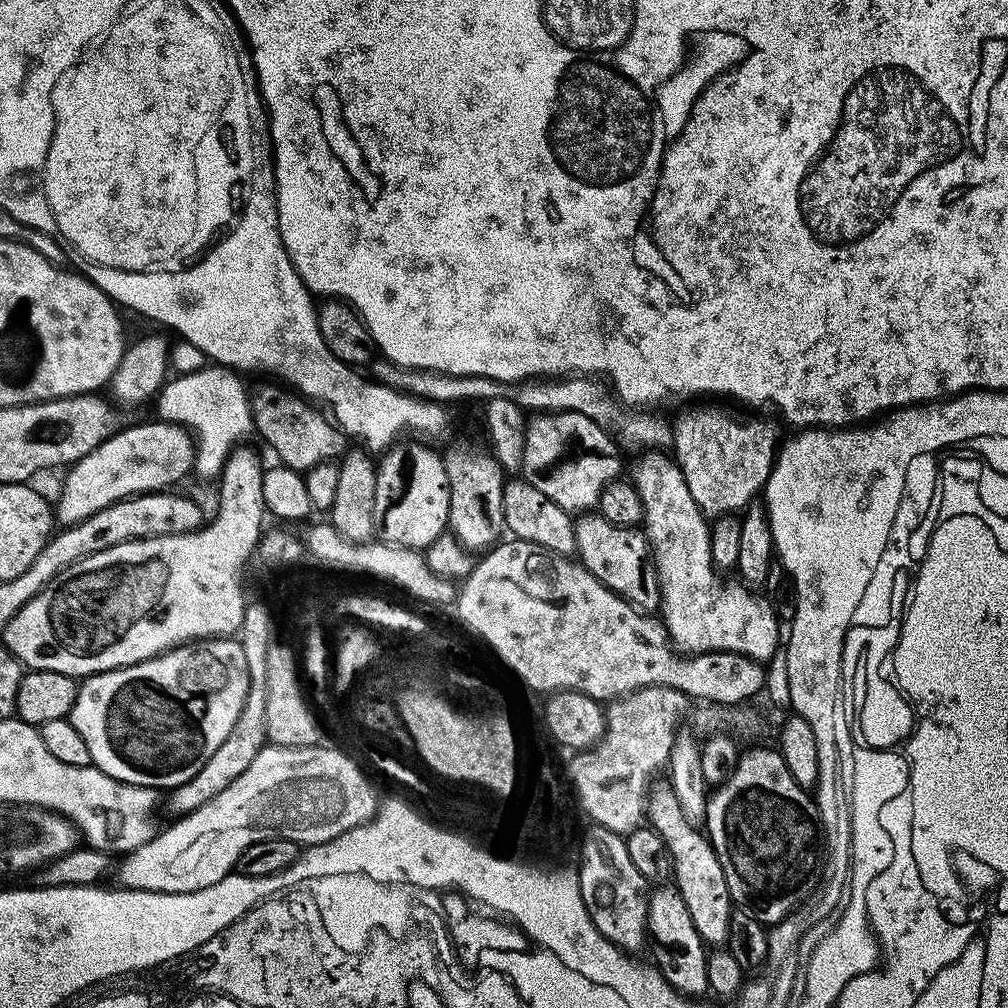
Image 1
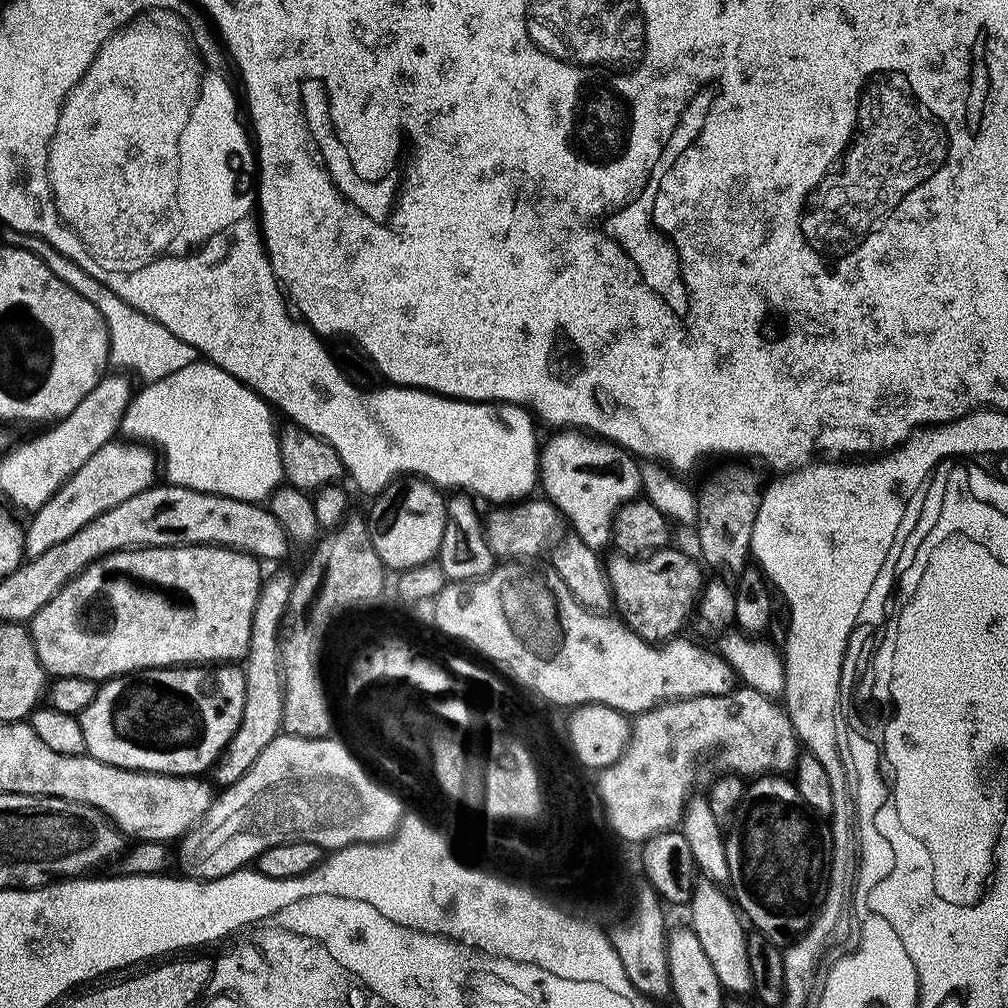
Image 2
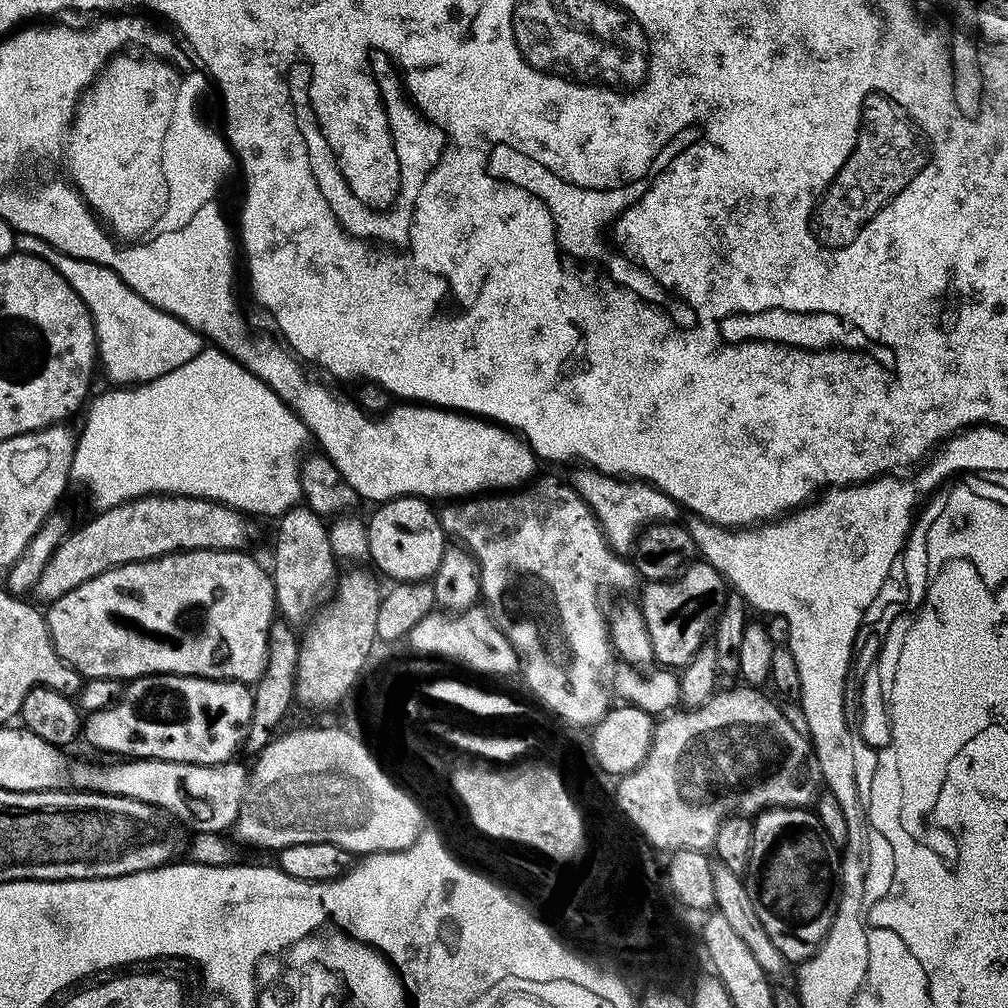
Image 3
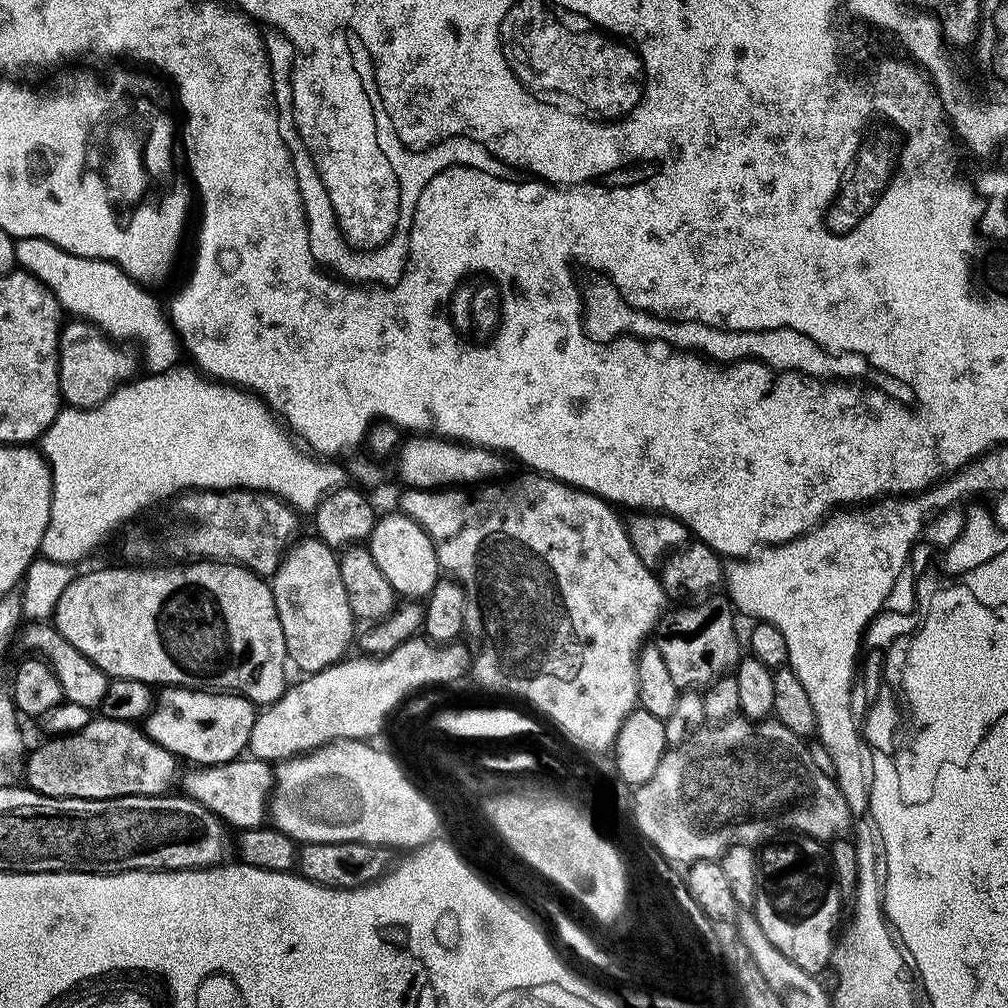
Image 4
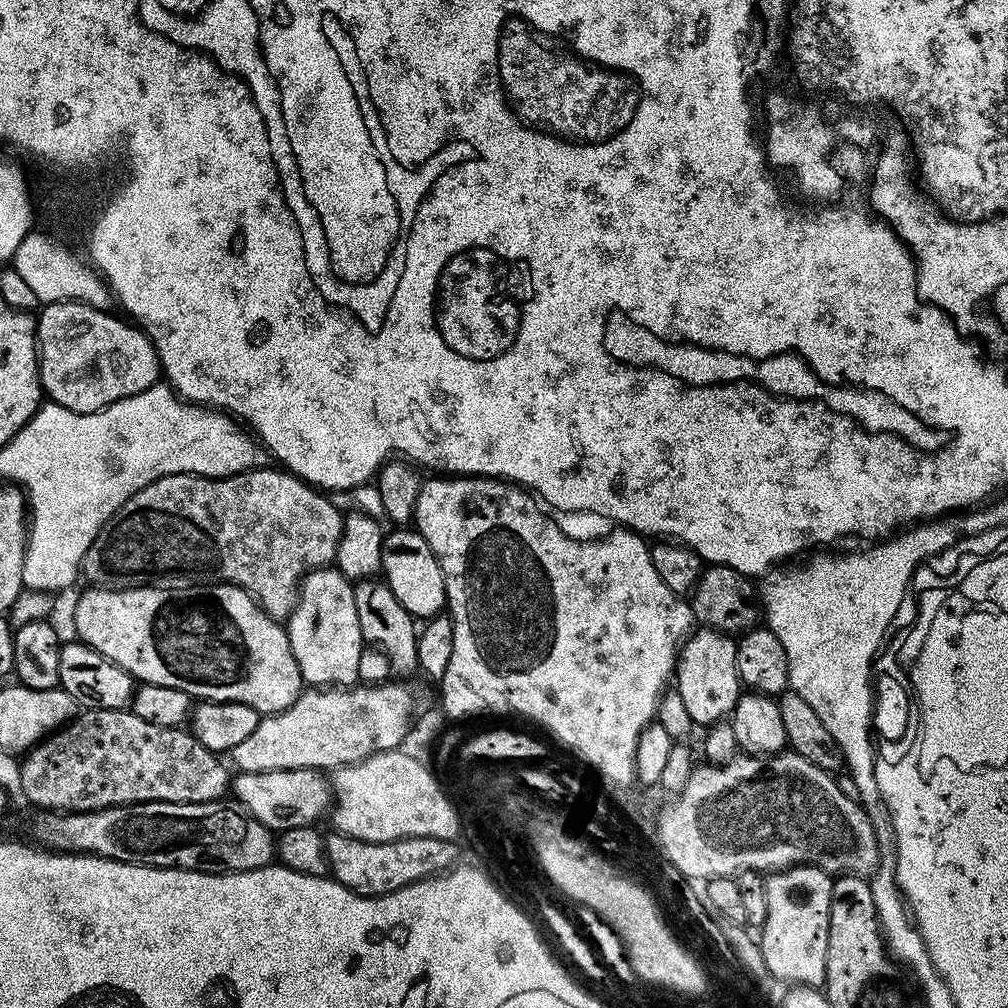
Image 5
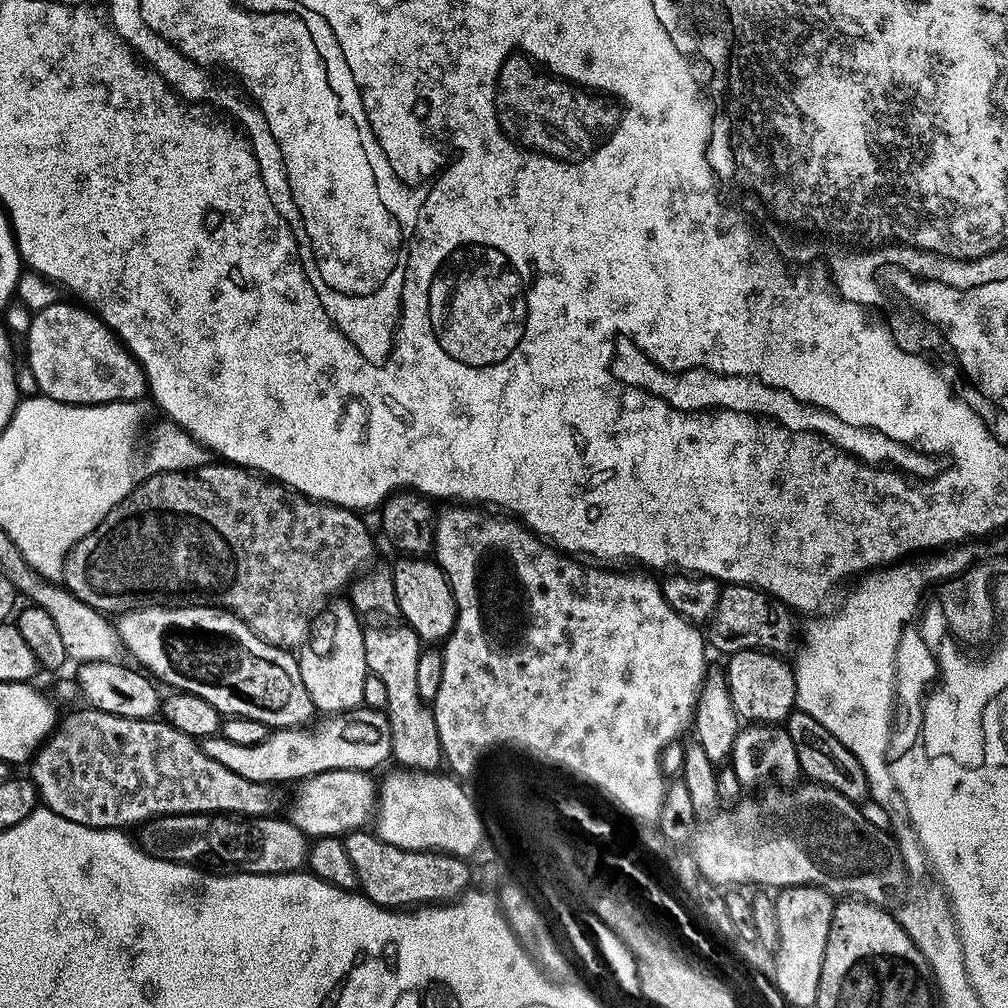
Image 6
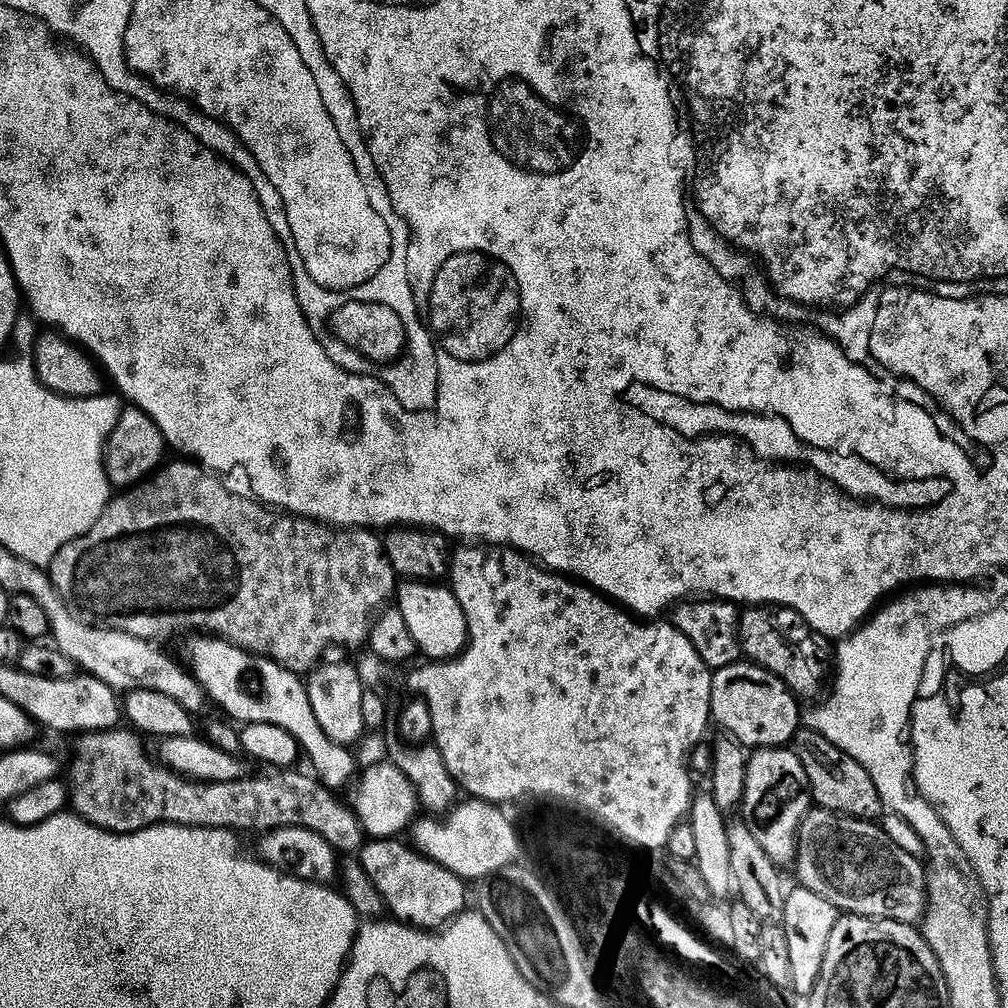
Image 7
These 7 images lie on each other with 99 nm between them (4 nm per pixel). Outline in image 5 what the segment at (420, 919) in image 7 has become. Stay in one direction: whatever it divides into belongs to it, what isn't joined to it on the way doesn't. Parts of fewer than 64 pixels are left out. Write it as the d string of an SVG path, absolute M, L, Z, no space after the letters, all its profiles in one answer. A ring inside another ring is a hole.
M335 830L329 833L323 839L331 879L337 880L339 884L360 896L384 896L419 880L443 874L449 871L448 862L456 861L458 855L458 850L451 844L436 843L435 840L412 839L408 844L403 844L401 840L387 840L383 844L359 840Z

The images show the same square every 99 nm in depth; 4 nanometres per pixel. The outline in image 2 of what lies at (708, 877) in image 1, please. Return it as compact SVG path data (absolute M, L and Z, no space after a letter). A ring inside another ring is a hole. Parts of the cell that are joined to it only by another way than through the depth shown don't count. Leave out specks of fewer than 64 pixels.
M703 878L697 879L692 888L692 897L686 904L692 911L690 927L698 942L702 942L702 950L710 957L714 966L714 974L718 974L718 982L728 994L748 994L753 991L750 963L747 958L747 940L745 921L733 904L731 897L719 884Z

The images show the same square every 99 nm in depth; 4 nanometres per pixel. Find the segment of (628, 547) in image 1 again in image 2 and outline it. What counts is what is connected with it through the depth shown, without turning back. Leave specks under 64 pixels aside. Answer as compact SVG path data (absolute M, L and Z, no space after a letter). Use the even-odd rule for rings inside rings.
M669 546L646 556L612 554L612 557L607 557L608 581L615 607L620 607L619 615L628 627L651 644L662 644L679 637L684 623L693 619L697 611L706 572L701 561L693 556Z

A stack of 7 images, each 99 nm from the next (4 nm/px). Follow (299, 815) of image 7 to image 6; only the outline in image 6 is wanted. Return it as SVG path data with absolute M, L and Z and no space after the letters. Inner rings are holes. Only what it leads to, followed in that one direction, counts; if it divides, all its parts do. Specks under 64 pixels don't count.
M85 707L70 713L65 719L59 721L48 740L37 749L36 755L29 763L29 777L34 784L39 801L67 821L76 822L79 825L90 826L91 828L107 828L109 830L120 830L132 824L135 826L147 823L158 816L181 816L182 814L206 814L214 812L217 814L235 814L245 818L253 816L273 815L276 804L276 796L273 785L263 784L262 782L250 782L250 778L242 778L242 774L234 774L234 770L226 770L222 762L214 762L204 753L203 747L195 739L184 734L179 729L170 725L160 718L150 720L122 718L120 715L106 714L96 708Z

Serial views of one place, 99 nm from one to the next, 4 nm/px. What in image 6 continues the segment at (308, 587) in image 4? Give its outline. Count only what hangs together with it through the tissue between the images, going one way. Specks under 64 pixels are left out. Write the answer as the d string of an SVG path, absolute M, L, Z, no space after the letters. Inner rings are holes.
M336 598L312 622L306 643L297 660L302 684L306 687L313 709L322 714L347 712L363 705L363 687L369 671L364 645L365 625L347 599Z

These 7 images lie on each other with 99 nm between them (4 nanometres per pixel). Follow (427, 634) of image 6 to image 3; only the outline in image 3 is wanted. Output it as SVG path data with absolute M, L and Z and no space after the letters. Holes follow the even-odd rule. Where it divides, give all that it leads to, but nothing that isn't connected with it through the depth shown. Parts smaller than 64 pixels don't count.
M400 496L396 500L386 500L372 517L367 517L368 554L371 563L376 563L392 582L407 582L410 580L431 581L438 570L438 562L442 562L442 554L446 547L446 533L440 524L437 509L431 508L427 499L418 496Z

